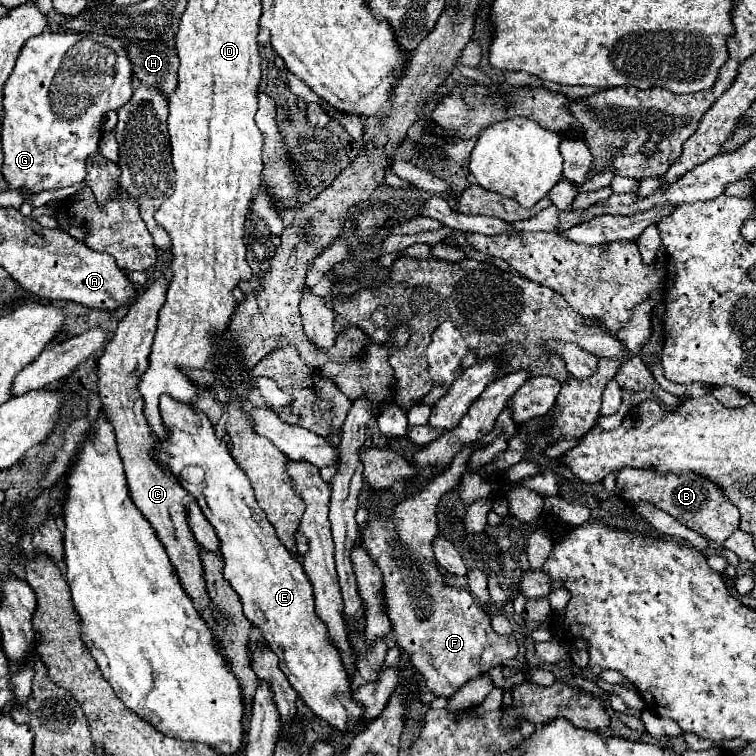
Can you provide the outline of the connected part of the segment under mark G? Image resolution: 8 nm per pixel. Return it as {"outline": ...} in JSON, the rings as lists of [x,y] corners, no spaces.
{"outline":[[[45,32],[29,38],[23,46],[15,70],[3,88],[3,178],[9,188],[27,188],[37,194],[51,188],[75,186],[85,180],[85,160],[99,148],[103,134],[103,116],[109,110],[121,108],[133,94],[131,66],[125,42],[99,34],[59,34]]]}

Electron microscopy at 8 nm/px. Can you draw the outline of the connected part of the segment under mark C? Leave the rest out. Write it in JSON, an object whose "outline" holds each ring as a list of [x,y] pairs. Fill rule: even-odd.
{"outline":[[[155,280],[143,296],[139,296],[131,306],[127,316],[119,322],[115,336],[105,346],[105,354],[99,358],[99,398],[103,404],[103,412],[111,420],[115,434],[117,434],[117,446],[119,454],[125,464],[127,484],[131,498],[135,506],[143,512],[143,516],[151,522],[155,528],[159,540],[163,542],[171,564],[175,566],[175,572],[179,576],[179,582],[187,596],[191,598],[195,610],[201,614],[209,608],[209,594],[205,586],[203,576],[203,564],[201,564],[201,550],[195,542],[195,536],[191,534],[191,528],[187,526],[187,510],[185,510],[185,498],[187,492],[171,478],[171,474],[163,472],[161,466],[155,466],[151,460],[151,446],[155,446],[155,434],[151,432],[145,414],[143,414],[143,398],[137,390],[141,376],[145,374],[149,366],[149,354],[153,346],[153,336],[157,330],[157,312],[161,310],[165,302],[169,280]]]}

